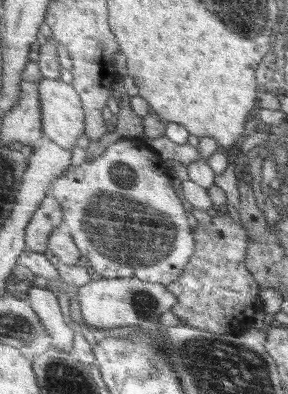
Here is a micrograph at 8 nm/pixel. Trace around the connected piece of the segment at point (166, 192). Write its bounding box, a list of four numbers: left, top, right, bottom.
[49,139,194,287]

